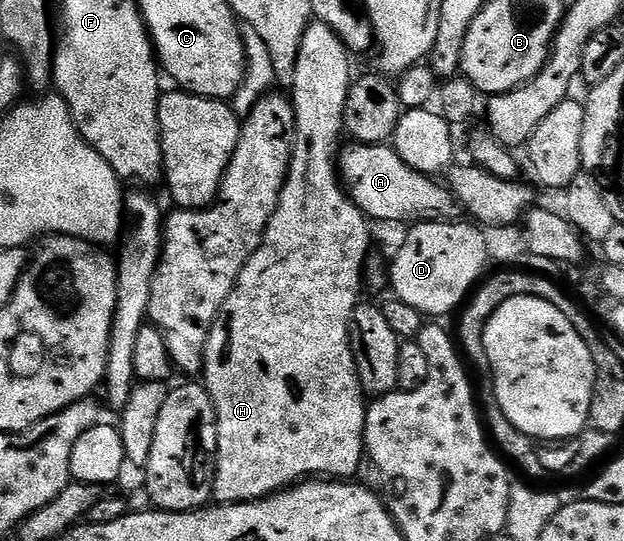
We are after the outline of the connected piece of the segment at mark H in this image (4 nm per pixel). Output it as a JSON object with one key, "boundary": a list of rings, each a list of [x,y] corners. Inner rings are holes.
{"boundary":[[[312,21],[308,26],[305,36],[301,42],[301,52],[297,58],[297,68],[295,69],[295,75],[293,76],[293,84],[289,87],[289,97],[292,103],[295,105],[295,145],[291,148],[291,163],[289,164],[289,172],[287,173],[287,179],[283,185],[283,191],[279,193],[279,206],[273,212],[273,216],[269,220],[269,224],[265,228],[263,233],[263,239],[261,244],[257,248],[257,252],[253,252],[253,256],[245,264],[245,268],[241,272],[241,276],[237,280],[237,284],[233,288],[231,295],[225,300],[225,304],[219,310],[219,314],[215,317],[215,321],[211,324],[211,331],[207,337],[207,346],[203,349],[203,369],[201,371],[202,381],[207,387],[207,392],[210,394],[213,404],[215,405],[215,415],[217,416],[217,448],[219,451],[215,454],[215,465],[217,467],[215,472],[215,485],[213,487],[213,498],[216,503],[219,504],[234,504],[236,502],[258,502],[260,498],[268,498],[270,494],[277,494],[281,490],[288,489],[304,480],[311,480],[318,476],[323,480],[351,480],[354,479],[355,473],[358,471],[358,464],[361,462],[361,458],[365,455],[365,443],[363,441],[363,429],[367,423],[367,408],[368,403],[365,401],[365,395],[363,393],[363,386],[359,383],[359,373],[355,367],[355,353],[351,350],[351,317],[355,311],[355,307],[360,305],[361,298],[359,298],[359,289],[363,286],[363,278],[365,282],[365,270],[363,274],[363,265],[367,262],[367,249],[371,246],[371,230],[369,225],[369,219],[362,210],[359,209],[356,202],[352,202],[340,177],[339,177],[339,155],[341,153],[341,145],[339,146],[339,137],[344,137],[344,123],[343,117],[345,116],[346,101],[349,98],[350,88],[352,86],[353,74],[351,74],[351,61],[353,61],[353,55],[348,50],[347,45],[340,40],[337,36],[337,32],[333,32],[333,28],[329,28],[329,24],[324,22]]]}

